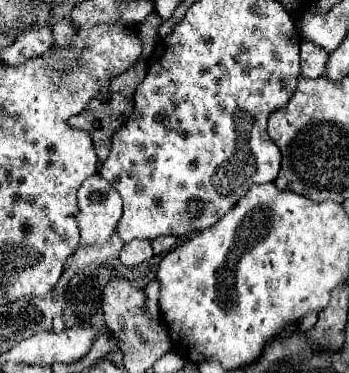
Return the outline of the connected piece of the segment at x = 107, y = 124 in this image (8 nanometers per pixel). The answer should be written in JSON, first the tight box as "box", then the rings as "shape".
{"box":[68,62,148,162],"shape":[[[146,62],[134,64],[134,68],[130,68],[128,72],[124,72],[122,76],[118,76],[118,78],[114,78],[114,80],[110,82],[110,96],[108,96],[108,100],[94,100],[94,102],[90,102],[90,106],[84,108],[82,114],[72,116],[72,118],[68,120],[68,124],[70,124],[72,128],[86,130],[86,132],[92,134],[100,162],[104,162],[104,160],[108,158],[108,154],[110,154],[112,136],[128,122],[130,110],[134,108],[134,92],[136,92],[136,88],[138,88],[138,84],[146,78],[146,74],[148,74],[148,64],[146,64]]]}

